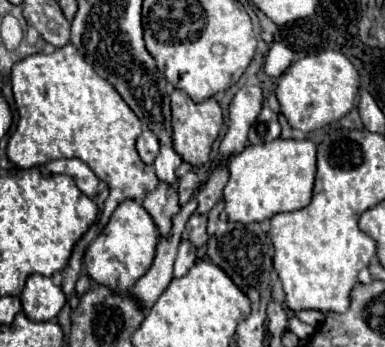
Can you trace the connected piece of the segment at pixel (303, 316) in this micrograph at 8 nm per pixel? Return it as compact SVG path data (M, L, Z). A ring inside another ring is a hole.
M302 310L302 312L298 312L296 316L298 316L302 322L312 324L312 326L322 324L322 320L326 318L326 314L324 314L324 312L318 312L318 310Z

